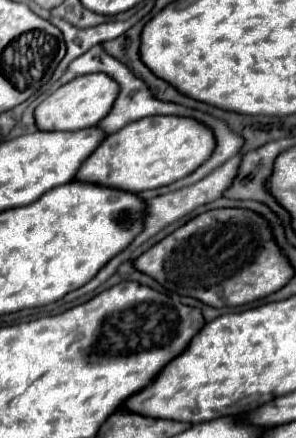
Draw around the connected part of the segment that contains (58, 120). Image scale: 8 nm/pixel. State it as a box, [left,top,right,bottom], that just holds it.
[34,74,118,132]

